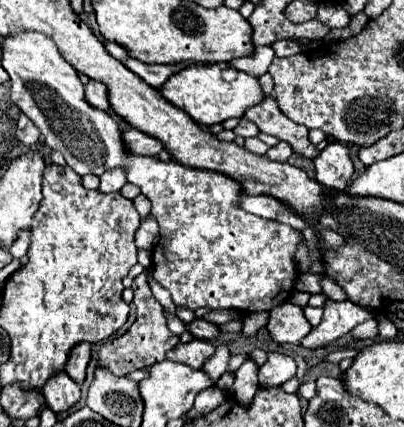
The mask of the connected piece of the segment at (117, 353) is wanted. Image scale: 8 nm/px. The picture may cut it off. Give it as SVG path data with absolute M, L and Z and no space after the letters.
M145 268L139 276L133 278L133 304L137 308L137 318L131 324L131 328L119 336L119 338L109 338L101 344L99 350L99 358L97 358L97 368L105 368L115 376L125 376L127 372L151 366L155 362L165 360L165 354L175 348L175 344L179 342L179 338L167 328L167 320L163 316L163 306L155 300L151 286L149 286L149 276L151 276L151 268Z

